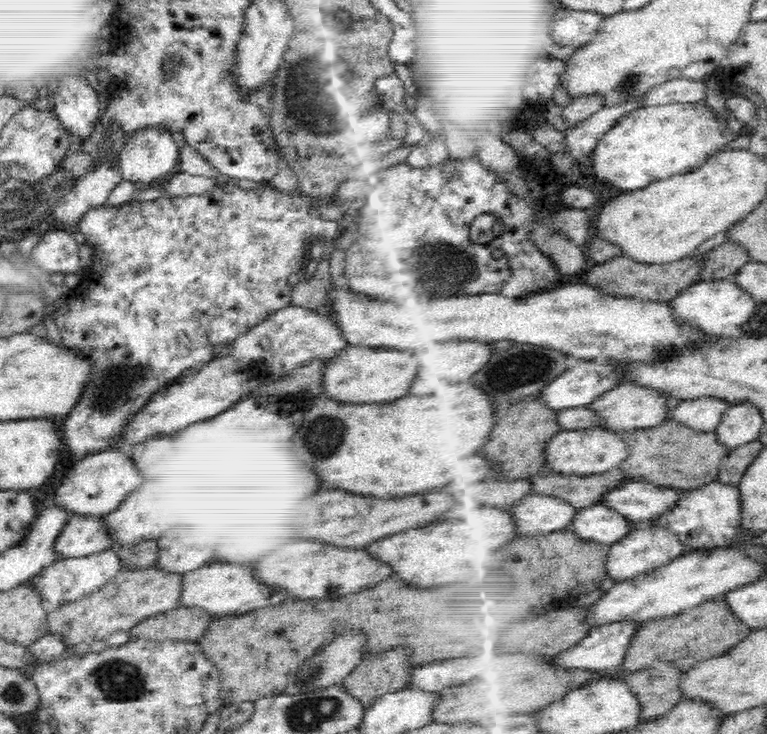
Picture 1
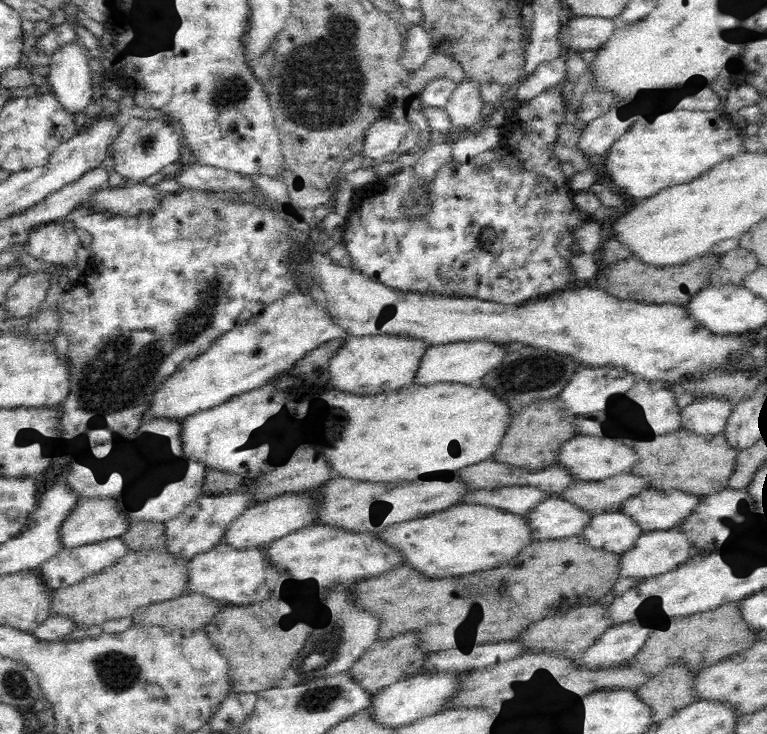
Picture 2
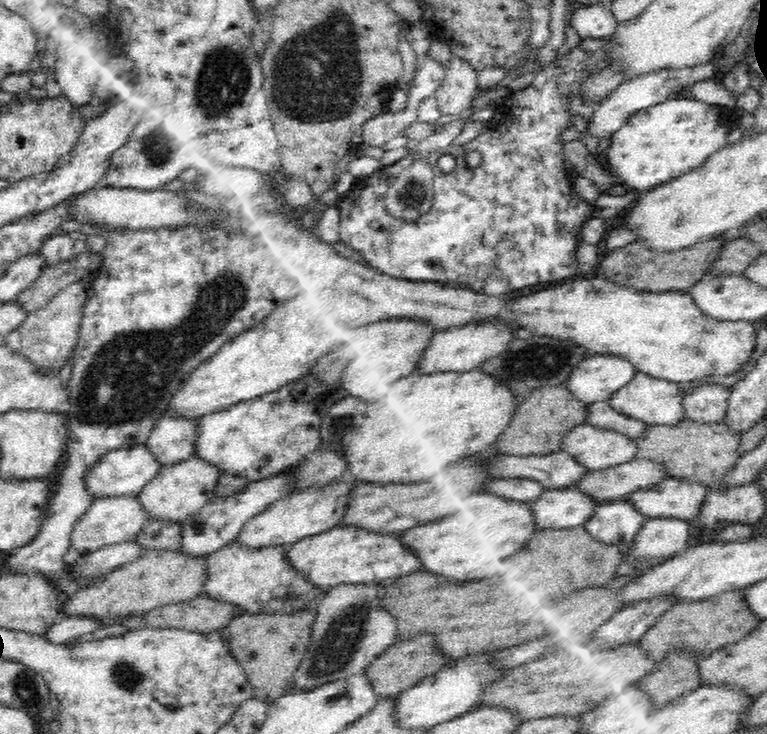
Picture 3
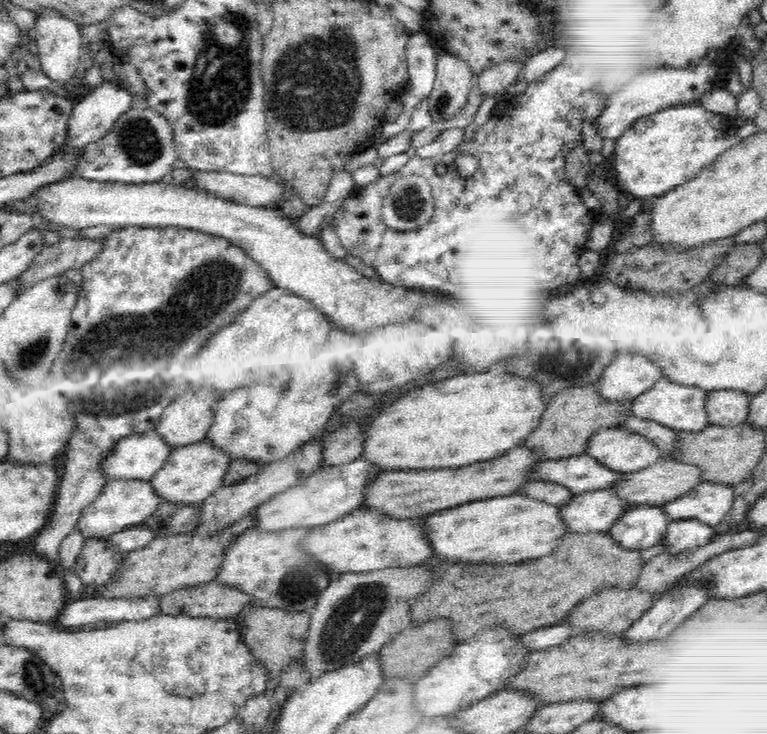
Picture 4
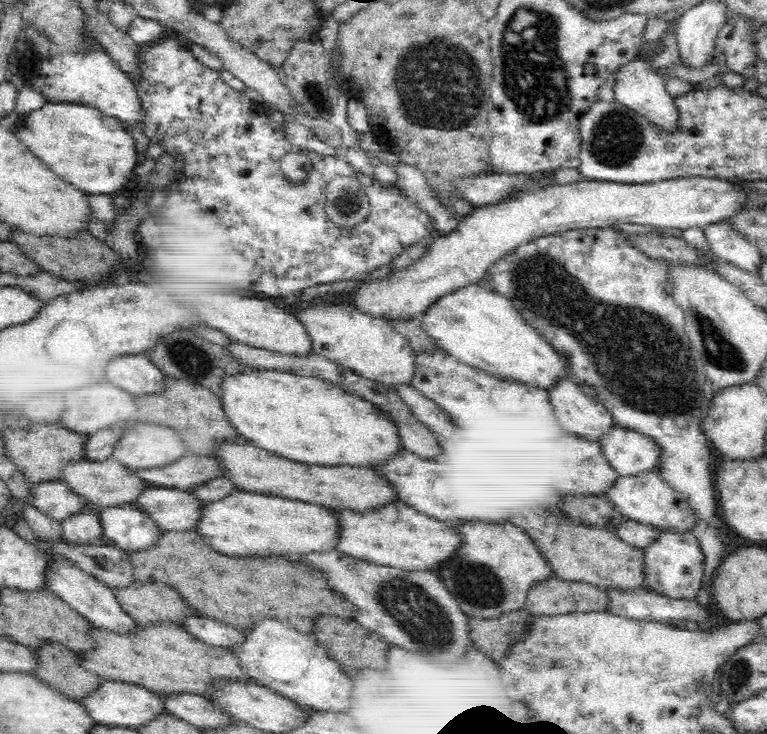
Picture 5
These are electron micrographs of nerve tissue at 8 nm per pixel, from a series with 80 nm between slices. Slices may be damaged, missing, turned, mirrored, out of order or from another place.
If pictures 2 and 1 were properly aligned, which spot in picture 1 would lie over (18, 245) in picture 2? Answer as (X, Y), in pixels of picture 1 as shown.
(20, 253)

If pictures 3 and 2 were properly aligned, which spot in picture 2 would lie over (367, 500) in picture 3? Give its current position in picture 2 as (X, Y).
(360, 492)

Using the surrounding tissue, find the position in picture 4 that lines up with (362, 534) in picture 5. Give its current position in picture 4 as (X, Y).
(414, 533)

